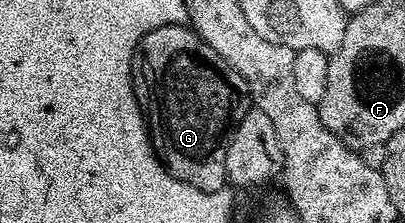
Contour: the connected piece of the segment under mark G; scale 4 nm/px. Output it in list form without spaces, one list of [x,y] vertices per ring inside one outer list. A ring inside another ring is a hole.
[[[186,23],[149,30],[139,43],[138,55],[134,71],[147,71],[155,83],[155,97],[147,112],[155,155],[181,182],[202,192],[220,192],[228,183],[225,154],[231,133],[245,111],[245,78]]]

